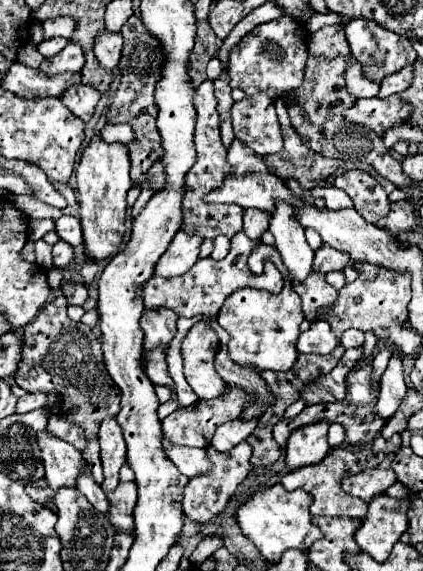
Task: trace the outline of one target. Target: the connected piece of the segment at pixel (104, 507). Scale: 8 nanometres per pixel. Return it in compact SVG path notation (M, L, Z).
M90 470L88 474L84 474L84 478L80 478L80 486L78 490L88 498L88 502L102 514L108 514L108 508L110 508L110 502L106 498L106 494L102 492L102 488L94 482L94 478L90 476Z

